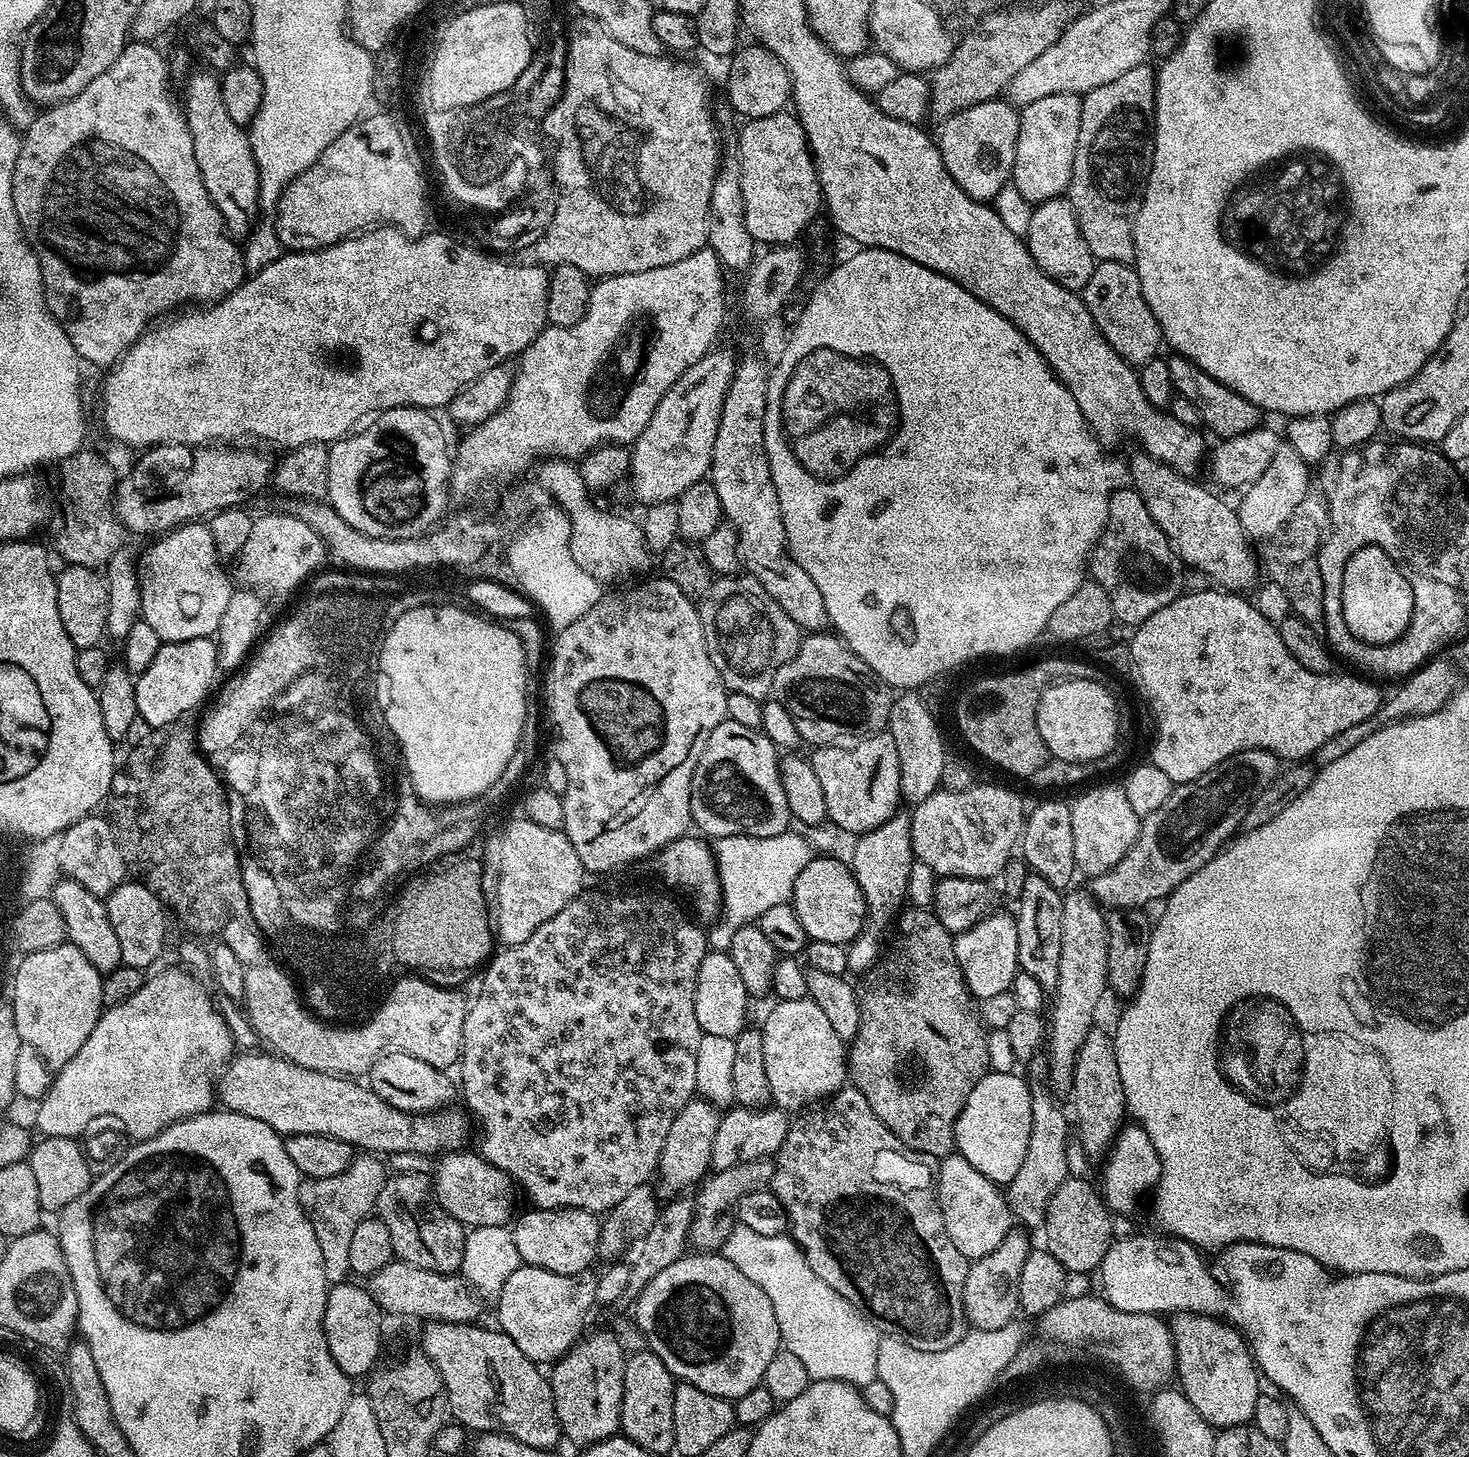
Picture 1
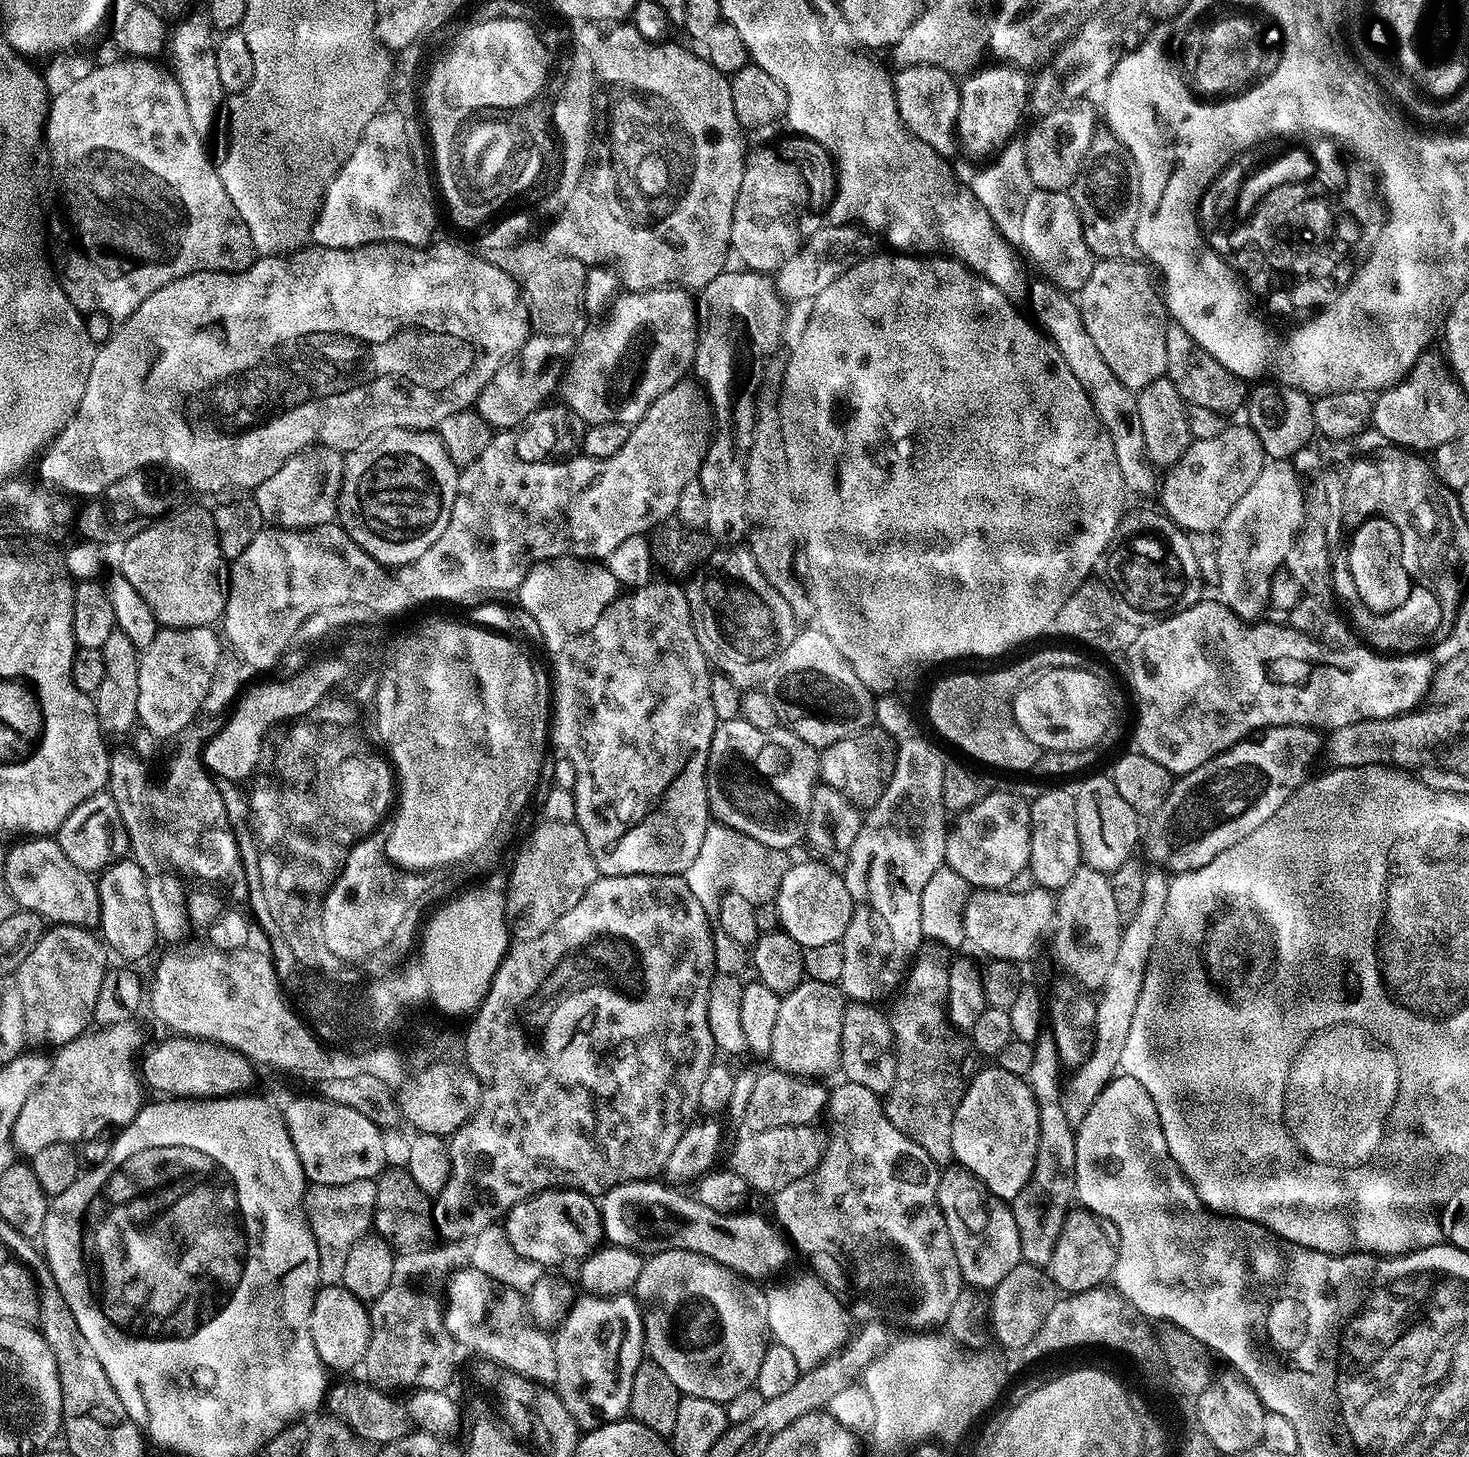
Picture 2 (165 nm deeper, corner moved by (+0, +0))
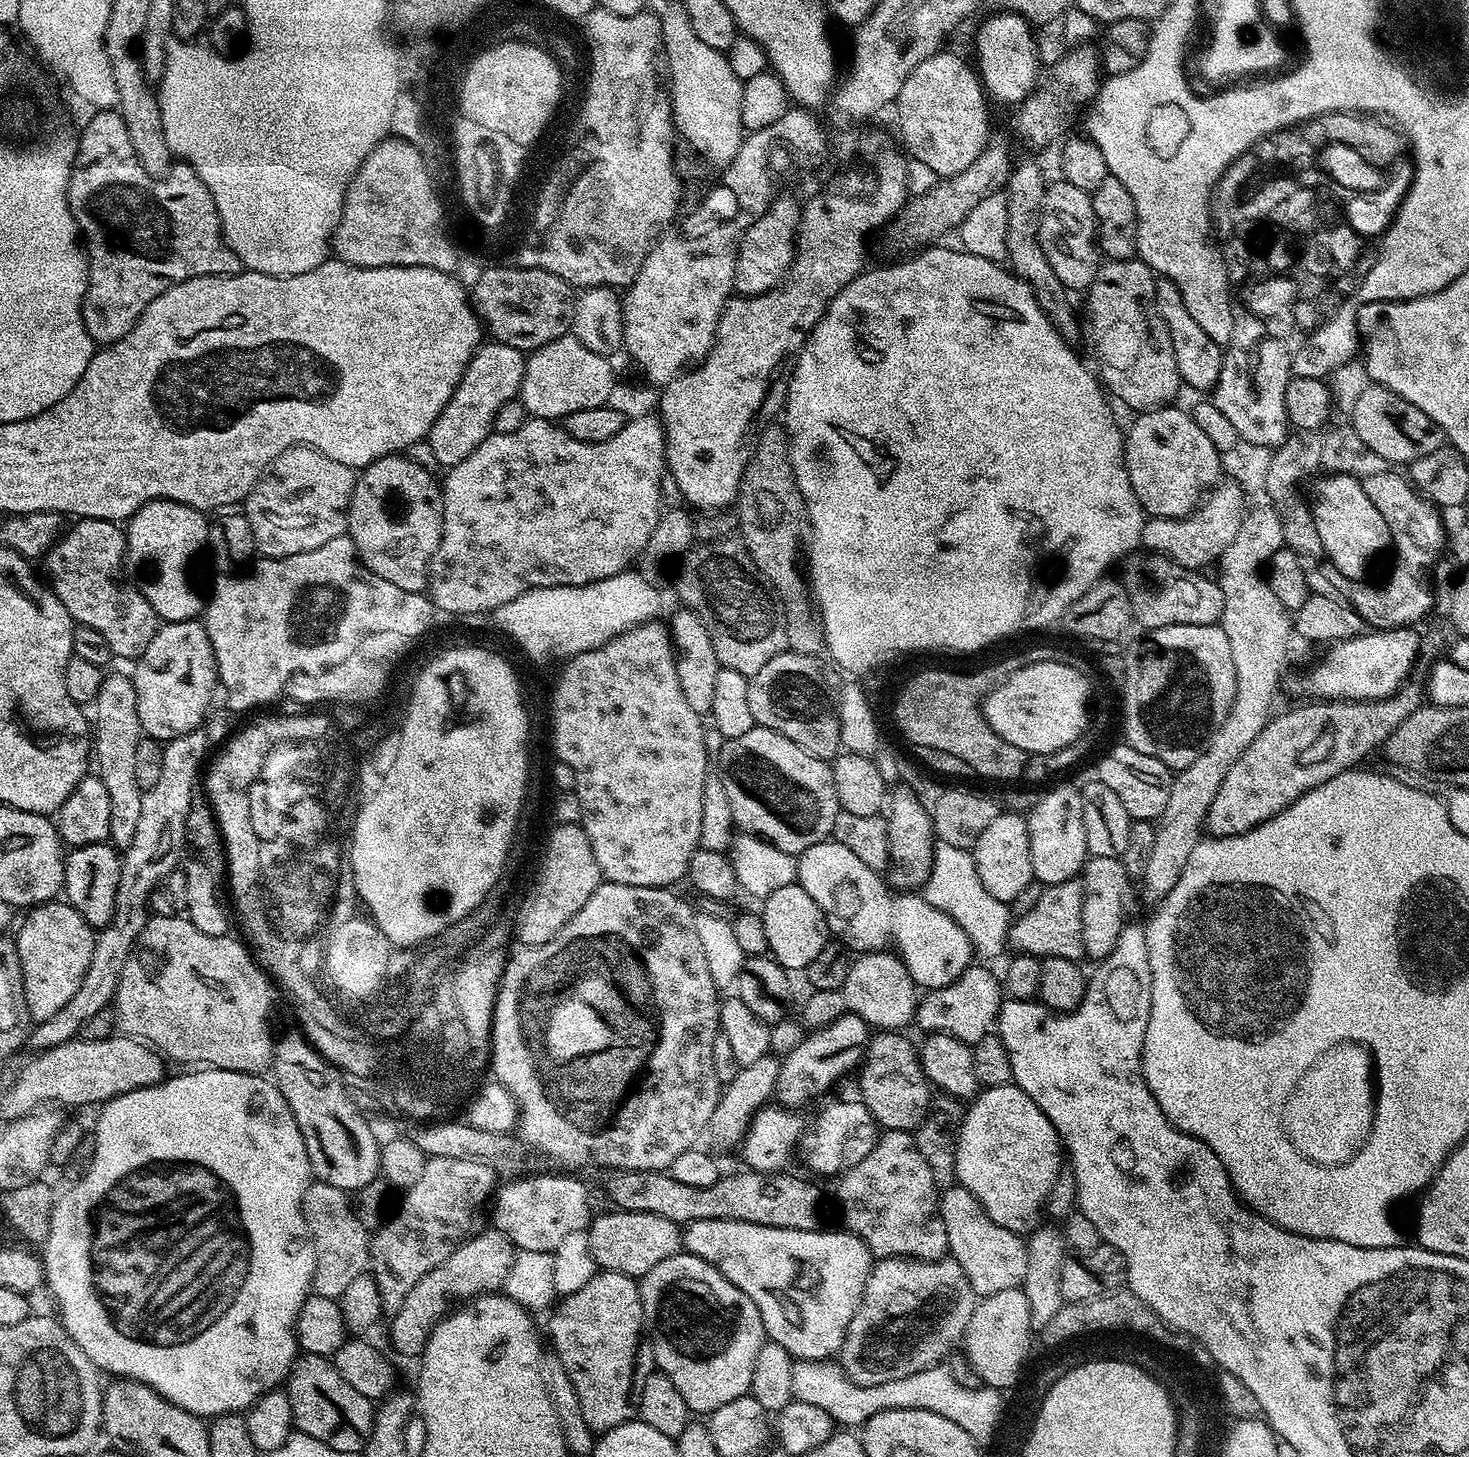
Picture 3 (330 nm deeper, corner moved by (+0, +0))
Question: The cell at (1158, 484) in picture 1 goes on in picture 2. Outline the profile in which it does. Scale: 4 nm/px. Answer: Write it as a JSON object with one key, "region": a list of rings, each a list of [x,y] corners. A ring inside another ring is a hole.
{"region":[[[1047,278],[1031,281],[1027,299],[1032,300],[1032,310],[1036,314],[1034,320],[1037,325],[1050,337],[1056,349],[1062,354],[1066,366],[1070,366],[1070,374],[1078,378],[1078,386],[1086,390],[1086,398],[1090,398],[1090,406],[1098,418],[1098,422],[1110,434],[1110,442],[1114,442],[1114,458],[1118,458],[1118,470],[1122,470],[1124,487],[1129,493],[1141,492],[1148,496],[1157,491],[1157,469],[1146,459],[1144,443],[1142,442],[1142,422],[1138,422],[1138,406],[1136,393],[1132,392],[1122,382],[1118,382],[1114,370],[1106,366],[1106,358],[1098,354],[1098,346],[1090,334],[1082,326],[1080,305],[1063,288],[1053,284]]]}

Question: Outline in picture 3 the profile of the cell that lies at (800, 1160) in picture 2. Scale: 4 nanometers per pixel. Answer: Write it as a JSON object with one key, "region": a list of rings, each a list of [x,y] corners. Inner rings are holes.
{"region":[[[859,1100],[834,1102],[822,1109],[816,1120],[811,1121],[797,1145],[796,1152],[803,1164],[816,1174],[834,1176],[847,1171],[873,1149],[880,1137],[880,1130],[873,1116]]]}

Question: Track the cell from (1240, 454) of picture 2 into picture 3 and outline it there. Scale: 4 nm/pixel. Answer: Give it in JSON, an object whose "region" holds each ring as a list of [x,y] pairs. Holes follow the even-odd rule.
{"region":[[[1235,482],[1224,483],[1217,483],[1188,516],[1177,520],[1161,516],[1145,519],[1140,535],[1141,545],[1149,552],[1169,556],[1174,563],[1184,568],[1199,570],[1207,564],[1216,564],[1226,546],[1234,542],[1234,534],[1238,534],[1246,515],[1246,493]]]}

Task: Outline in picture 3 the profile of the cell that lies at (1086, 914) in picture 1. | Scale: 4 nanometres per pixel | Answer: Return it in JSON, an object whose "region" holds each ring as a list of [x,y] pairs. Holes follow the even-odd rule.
{"region":[[[1089,855],[1082,873],[1084,901],[1082,902],[1082,946],[1084,956],[1099,962],[1112,953],[1124,929],[1124,895],[1128,892],[1130,877],[1121,857],[1102,858]]]}

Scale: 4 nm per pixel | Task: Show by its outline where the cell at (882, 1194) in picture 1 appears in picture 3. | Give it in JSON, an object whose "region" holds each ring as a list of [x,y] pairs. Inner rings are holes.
{"region":[[[885,1131],[873,1149],[857,1165],[839,1177],[836,1200],[840,1203],[843,1227],[872,1251],[876,1258],[911,1258],[914,1260],[943,1260],[948,1252],[946,1226],[942,1226],[938,1189],[930,1168],[918,1152],[913,1137],[906,1132]]]}

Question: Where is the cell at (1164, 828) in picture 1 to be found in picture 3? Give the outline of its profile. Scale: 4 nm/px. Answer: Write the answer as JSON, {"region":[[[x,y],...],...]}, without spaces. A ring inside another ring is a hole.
{"region":[[[1405,682],[1400,689],[1387,700],[1321,700],[1304,702],[1301,708],[1293,712],[1273,715],[1268,725],[1260,731],[1258,738],[1250,742],[1250,746],[1230,766],[1222,786],[1218,786],[1218,794],[1214,794],[1214,802],[1210,802],[1206,815],[1206,828],[1213,837],[1237,836],[1249,832],[1260,824],[1265,824],[1279,812],[1289,808],[1298,797],[1305,796],[1310,790],[1330,782],[1330,778],[1338,778],[1338,774],[1355,769],[1372,751],[1386,743],[1388,736],[1414,714],[1425,703],[1426,692],[1413,682]]]}

